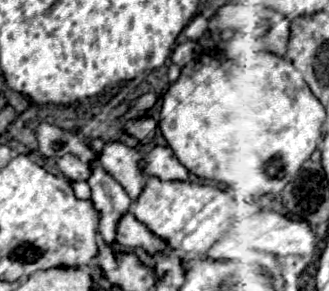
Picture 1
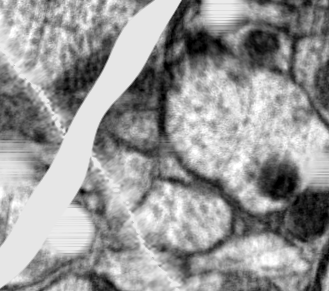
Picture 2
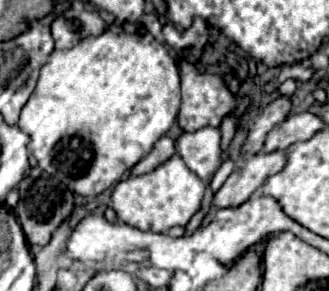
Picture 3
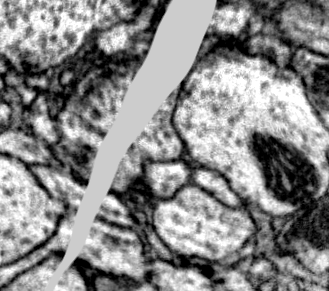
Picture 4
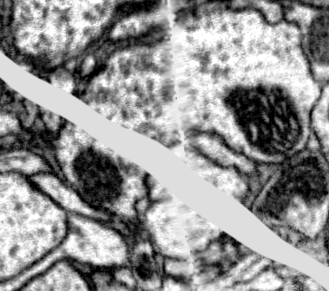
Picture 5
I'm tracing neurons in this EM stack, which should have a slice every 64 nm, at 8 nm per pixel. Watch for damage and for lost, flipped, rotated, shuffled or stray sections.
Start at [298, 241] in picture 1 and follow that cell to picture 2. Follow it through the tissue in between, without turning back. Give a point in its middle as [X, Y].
[265, 254]

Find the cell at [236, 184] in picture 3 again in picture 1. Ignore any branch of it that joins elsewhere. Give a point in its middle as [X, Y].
[132, 234]

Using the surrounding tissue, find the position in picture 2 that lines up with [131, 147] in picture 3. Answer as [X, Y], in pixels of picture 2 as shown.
[210, 166]

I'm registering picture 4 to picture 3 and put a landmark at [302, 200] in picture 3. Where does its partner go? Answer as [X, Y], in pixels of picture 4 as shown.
[39, 224]

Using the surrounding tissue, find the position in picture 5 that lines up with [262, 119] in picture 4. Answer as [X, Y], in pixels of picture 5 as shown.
[253, 77]

